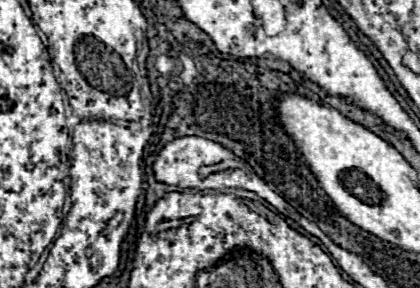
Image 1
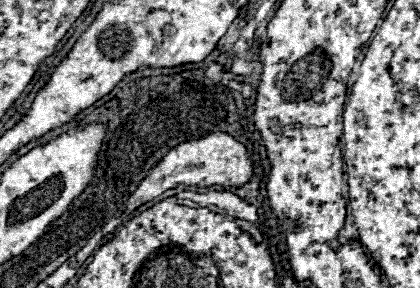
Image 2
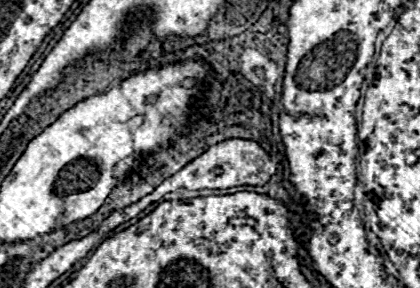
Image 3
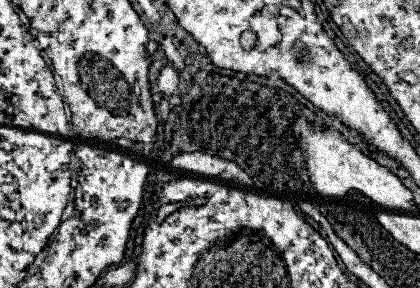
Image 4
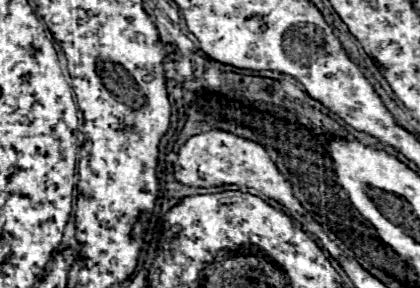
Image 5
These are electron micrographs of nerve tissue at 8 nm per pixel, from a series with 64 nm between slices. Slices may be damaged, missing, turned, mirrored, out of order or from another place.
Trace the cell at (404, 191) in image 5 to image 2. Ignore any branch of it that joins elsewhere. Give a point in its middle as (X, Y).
(40, 185)

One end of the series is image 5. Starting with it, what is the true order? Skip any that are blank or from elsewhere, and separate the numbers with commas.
5, 2, 4, 1, 3

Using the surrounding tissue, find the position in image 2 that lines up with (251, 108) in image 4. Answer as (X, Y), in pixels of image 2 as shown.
(166, 95)

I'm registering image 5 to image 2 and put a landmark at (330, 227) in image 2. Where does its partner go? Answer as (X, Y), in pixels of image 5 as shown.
(89, 227)

